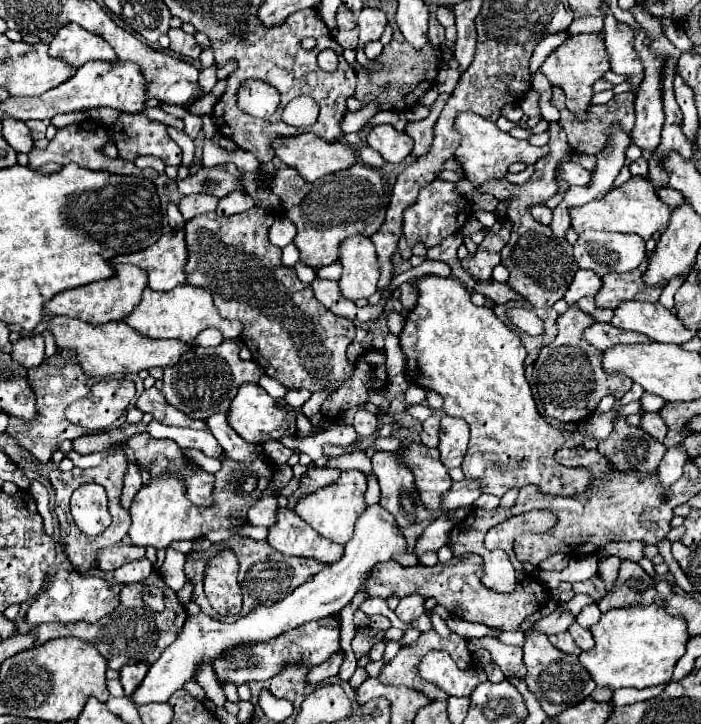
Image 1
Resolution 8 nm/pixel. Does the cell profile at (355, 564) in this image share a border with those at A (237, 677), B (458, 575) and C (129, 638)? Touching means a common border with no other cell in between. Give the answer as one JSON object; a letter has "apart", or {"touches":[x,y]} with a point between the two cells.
{"A":{"touches":[273,638]},"B":{"touches":[372,569]},"C":{"touches":[171,642]}}

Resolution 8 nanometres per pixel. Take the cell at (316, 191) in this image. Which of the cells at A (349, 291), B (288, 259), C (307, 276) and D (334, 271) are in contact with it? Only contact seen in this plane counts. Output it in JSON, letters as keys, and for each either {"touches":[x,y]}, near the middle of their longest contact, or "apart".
{"A":{"touches":[348,237]},"B":{"touches":[297,249]},"C":{"touches":[307,264]},"D":{"touches":[327,265]}}

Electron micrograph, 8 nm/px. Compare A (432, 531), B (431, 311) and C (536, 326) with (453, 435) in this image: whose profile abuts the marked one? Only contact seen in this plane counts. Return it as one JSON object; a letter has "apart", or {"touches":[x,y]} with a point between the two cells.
{"A":"apart","B":{"touches":[469,431]},"C":"apart"}

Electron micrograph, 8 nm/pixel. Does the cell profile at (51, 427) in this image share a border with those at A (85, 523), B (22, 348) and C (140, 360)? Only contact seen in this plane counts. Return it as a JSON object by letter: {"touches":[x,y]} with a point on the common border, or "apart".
{"A":"apart","B":{"touches":[35,366]},"C":{"touches":[78,362]}}

